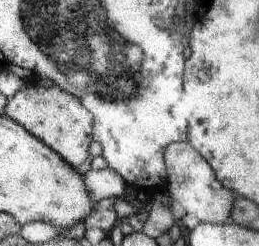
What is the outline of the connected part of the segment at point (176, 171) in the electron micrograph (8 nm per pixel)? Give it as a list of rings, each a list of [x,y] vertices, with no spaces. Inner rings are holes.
[[[188,142],[172,143],[164,155],[167,177],[167,192],[181,214],[196,215],[201,223],[225,224],[231,220],[231,211],[236,195],[225,189],[210,168],[210,165]]]

